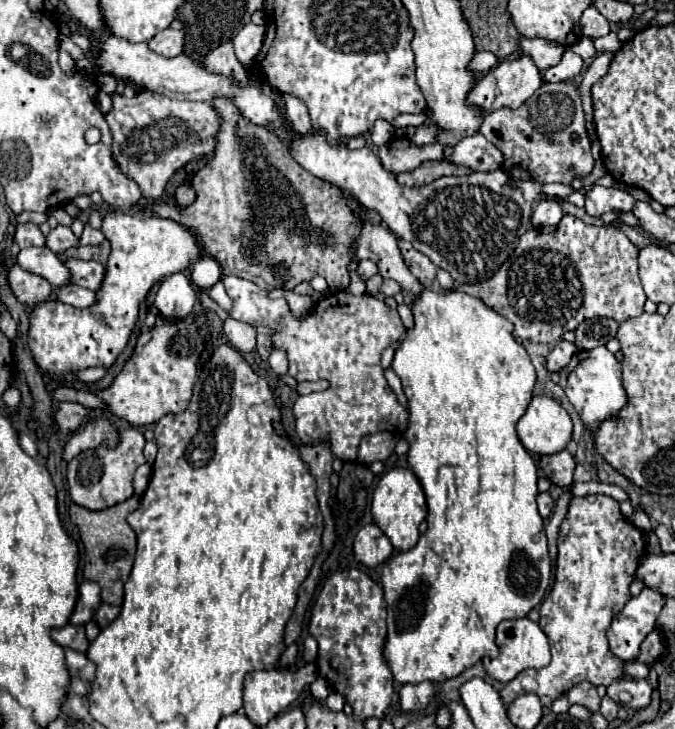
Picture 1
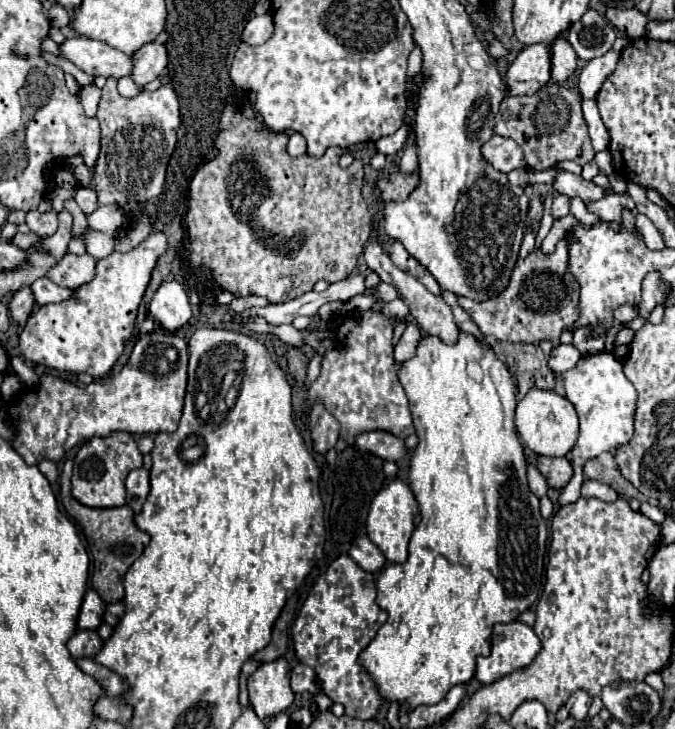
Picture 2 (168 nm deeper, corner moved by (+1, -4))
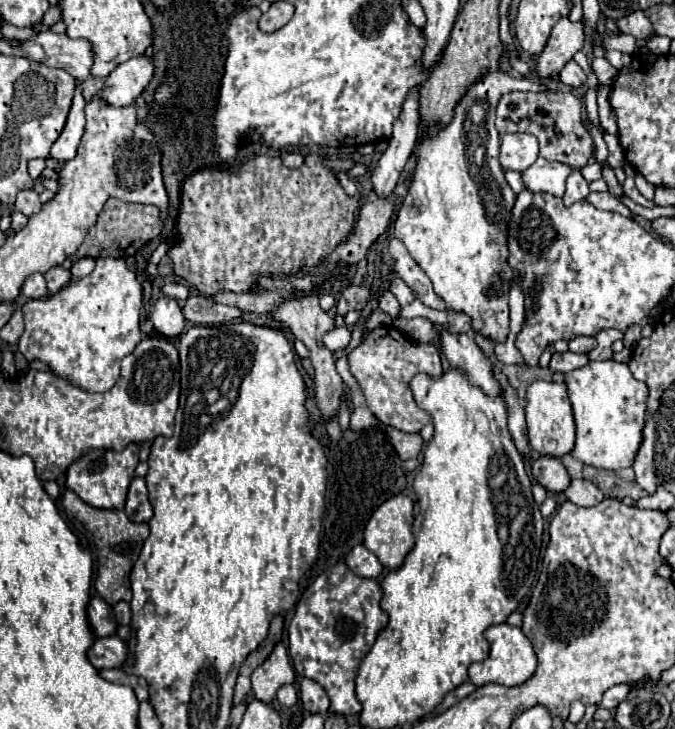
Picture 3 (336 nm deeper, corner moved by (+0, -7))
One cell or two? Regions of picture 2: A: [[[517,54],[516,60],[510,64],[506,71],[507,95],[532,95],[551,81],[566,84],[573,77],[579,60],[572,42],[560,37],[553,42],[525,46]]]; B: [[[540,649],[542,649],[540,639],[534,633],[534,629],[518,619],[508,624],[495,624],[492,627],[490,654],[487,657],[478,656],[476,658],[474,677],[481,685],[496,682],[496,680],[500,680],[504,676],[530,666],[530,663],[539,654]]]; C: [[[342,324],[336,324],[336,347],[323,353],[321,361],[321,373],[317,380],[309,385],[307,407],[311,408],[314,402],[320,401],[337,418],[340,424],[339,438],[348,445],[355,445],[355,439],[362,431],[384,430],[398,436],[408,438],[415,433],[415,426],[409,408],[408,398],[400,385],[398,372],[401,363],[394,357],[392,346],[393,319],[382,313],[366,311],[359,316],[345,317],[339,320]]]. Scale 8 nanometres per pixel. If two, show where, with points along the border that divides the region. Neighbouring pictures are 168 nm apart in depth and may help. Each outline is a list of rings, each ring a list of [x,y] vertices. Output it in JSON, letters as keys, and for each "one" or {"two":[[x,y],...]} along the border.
{"A":{"two":[[555,41],[550,48],[551,80]]},"B":"one","C":"one"}

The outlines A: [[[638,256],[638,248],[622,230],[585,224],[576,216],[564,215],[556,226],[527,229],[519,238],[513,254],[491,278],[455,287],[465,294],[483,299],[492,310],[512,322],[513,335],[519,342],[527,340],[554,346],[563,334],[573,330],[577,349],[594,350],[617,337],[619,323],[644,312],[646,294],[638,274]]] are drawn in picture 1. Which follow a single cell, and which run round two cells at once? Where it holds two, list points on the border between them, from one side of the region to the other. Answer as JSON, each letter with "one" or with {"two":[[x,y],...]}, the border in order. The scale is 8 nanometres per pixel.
{"A":{"two":[[618,323],[612,317],[591,317],[585,319],[574,331]]}}

